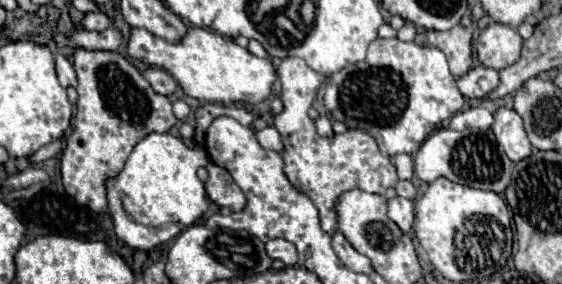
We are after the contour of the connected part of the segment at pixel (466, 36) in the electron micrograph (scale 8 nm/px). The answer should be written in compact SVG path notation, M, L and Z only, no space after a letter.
M464 16L460 24L446 32L422 32L418 40L422 44L430 44L440 48L450 64L450 72L454 78L464 76L472 66L472 18Z

